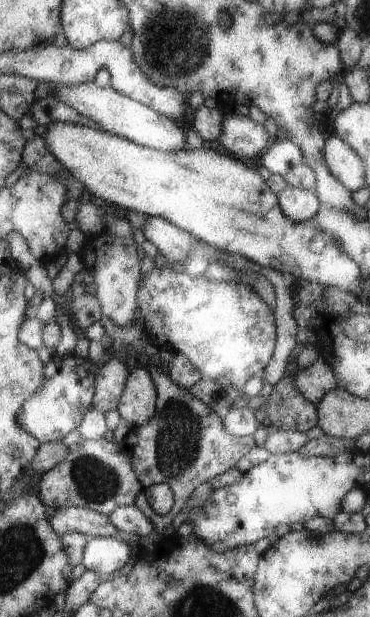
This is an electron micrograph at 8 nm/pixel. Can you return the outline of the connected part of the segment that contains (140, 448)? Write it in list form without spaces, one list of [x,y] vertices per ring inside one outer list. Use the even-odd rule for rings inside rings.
[[[155,356],[147,357],[144,367],[151,376],[156,403],[153,417],[135,429],[130,429],[119,446],[129,456],[131,467],[143,487],[142,494],[134,499],[143,515],[150,519],[153,531],[161,533],[184,507],[186,499],[202,483],[222,473],[253,447],[253,436],[232,436],[222,426],[221,418],[215,415],[202,401],[194,398],[188,390],[173,383],[168,374],[162,372]],[[167,483],[173,493],[171,509],[161,517],[149,507],[146,490],[150,485]]]

